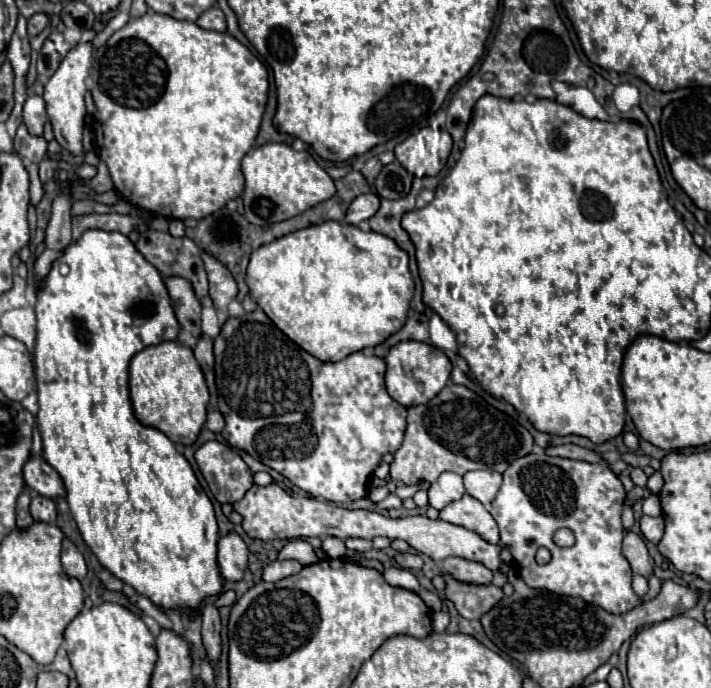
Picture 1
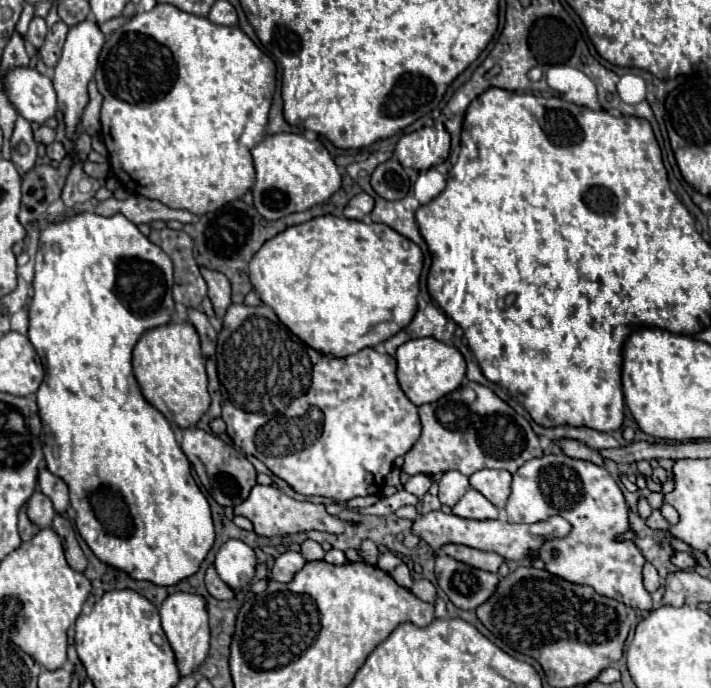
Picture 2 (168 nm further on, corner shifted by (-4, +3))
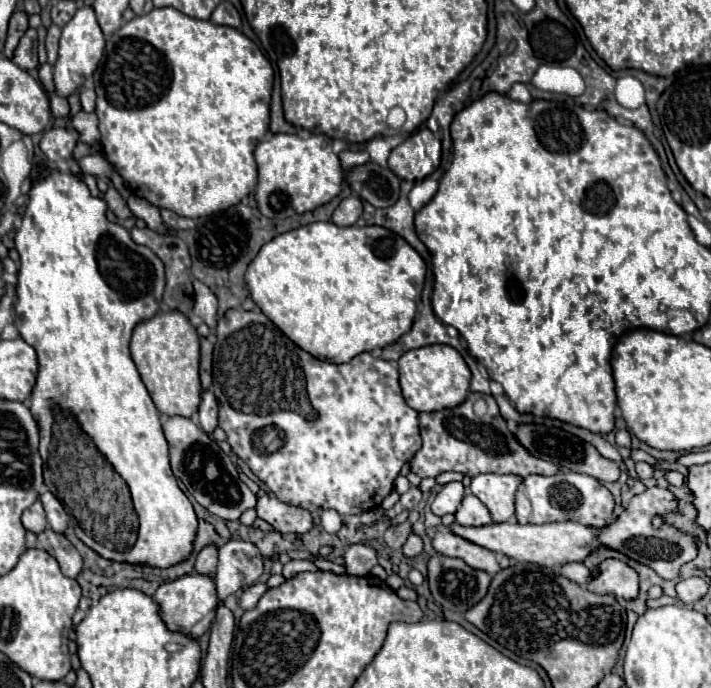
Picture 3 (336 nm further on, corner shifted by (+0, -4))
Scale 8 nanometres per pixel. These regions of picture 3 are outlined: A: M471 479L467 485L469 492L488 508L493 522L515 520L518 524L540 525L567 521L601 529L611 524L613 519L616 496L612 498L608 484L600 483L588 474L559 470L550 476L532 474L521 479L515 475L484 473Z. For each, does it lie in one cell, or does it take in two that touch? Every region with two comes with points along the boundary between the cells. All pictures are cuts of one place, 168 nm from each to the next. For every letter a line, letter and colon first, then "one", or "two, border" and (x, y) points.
A: two, border (521, 479), (514, 493), (514, 519)

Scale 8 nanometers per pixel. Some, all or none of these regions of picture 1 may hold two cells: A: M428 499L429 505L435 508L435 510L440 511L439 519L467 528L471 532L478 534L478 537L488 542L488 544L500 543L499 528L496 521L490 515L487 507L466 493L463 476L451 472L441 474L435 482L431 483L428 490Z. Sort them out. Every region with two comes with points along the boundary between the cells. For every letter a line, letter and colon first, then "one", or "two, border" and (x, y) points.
A: two, border (465, 493), (451, 501), (438, 510)

